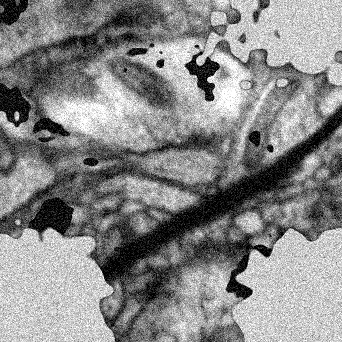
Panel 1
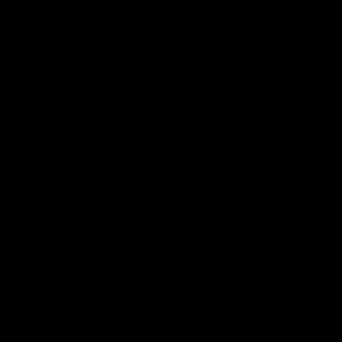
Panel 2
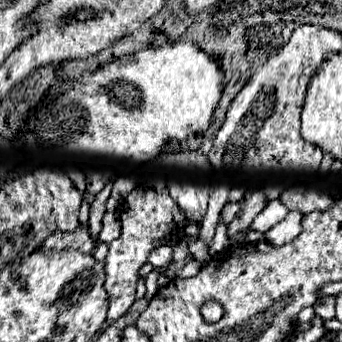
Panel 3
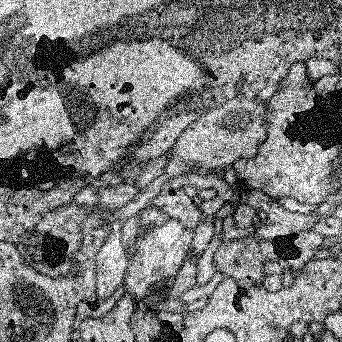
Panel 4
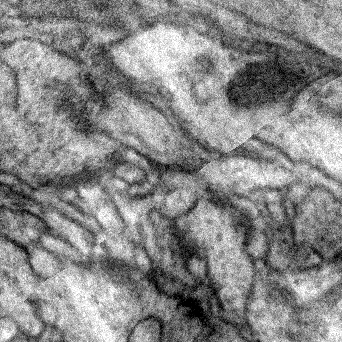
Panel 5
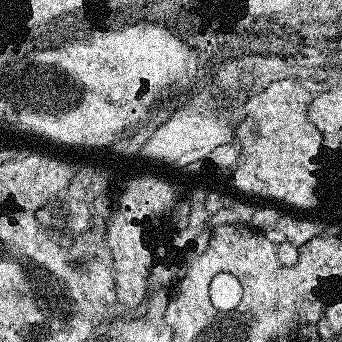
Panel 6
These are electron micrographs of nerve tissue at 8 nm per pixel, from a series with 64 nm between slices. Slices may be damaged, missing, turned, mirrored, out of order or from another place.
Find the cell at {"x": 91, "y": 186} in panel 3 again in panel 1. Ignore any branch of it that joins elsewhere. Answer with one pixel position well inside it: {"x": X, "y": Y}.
{"x": 106, "y": 202}

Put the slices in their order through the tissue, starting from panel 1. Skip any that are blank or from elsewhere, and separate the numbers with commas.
1, 3, 5, 6, 4

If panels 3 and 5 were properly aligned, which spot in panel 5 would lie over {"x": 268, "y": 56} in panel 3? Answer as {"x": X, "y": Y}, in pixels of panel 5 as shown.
{"x": 60, "y": 56}

